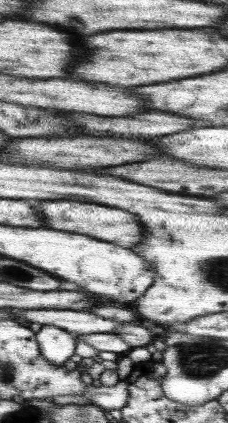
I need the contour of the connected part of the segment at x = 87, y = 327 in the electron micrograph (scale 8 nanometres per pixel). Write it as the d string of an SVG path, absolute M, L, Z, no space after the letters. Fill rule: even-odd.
M16 310L16 320L23 323L54 324L74 335L96 334L96 332L114 333L123 322L104 320L94 316L92 311L84 310Z

